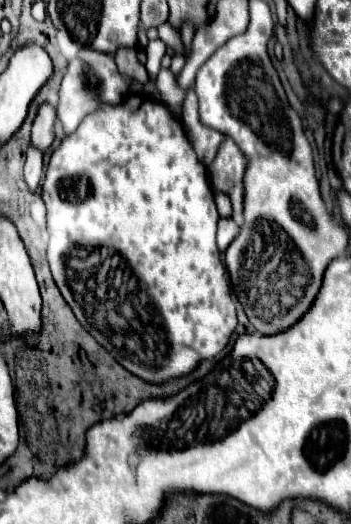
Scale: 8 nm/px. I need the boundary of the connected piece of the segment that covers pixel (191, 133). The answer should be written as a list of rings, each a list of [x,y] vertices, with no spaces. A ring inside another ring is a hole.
[[[188,90],[188,96],[184,100],[184,114],[182,114],[182,124],[186,128],[186,136],[198,156],[198,160],[202,160],[204,166],[208,166],[220,144],[224,142],[224,136],[212,128],[206,128],[200,118],[198,118],[198,102],[196,102],[196,94],[194,90]]]

